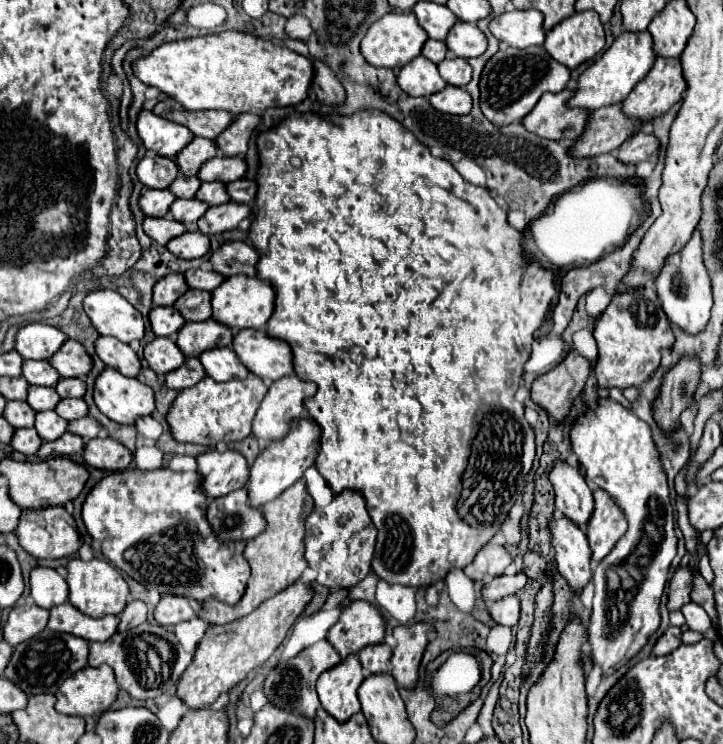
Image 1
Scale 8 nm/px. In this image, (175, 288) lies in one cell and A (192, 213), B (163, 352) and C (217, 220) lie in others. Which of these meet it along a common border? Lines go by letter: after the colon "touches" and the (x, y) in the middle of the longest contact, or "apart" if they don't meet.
A: apart
B: apart
C: apart

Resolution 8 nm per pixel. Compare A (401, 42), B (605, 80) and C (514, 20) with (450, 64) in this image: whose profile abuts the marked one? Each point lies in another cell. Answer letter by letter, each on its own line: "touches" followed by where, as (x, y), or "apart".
A: apart
B: apart
C: apart

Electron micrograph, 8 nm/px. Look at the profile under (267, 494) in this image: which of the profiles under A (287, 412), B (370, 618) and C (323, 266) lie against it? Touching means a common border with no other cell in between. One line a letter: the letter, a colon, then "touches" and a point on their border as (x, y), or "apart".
A: touches (287, 432)
B: apart
C: touches (320, 435)

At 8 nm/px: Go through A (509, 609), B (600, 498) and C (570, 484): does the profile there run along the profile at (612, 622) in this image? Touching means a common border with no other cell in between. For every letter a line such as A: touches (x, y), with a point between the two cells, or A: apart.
A: apart
B: touches (623, 515)
C: touches (582, 472)

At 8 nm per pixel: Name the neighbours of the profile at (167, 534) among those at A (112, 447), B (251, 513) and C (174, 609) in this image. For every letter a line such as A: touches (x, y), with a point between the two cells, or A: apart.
A: touches (119, 470)
B: touches (215, 532)
C: touches (176, 595)

